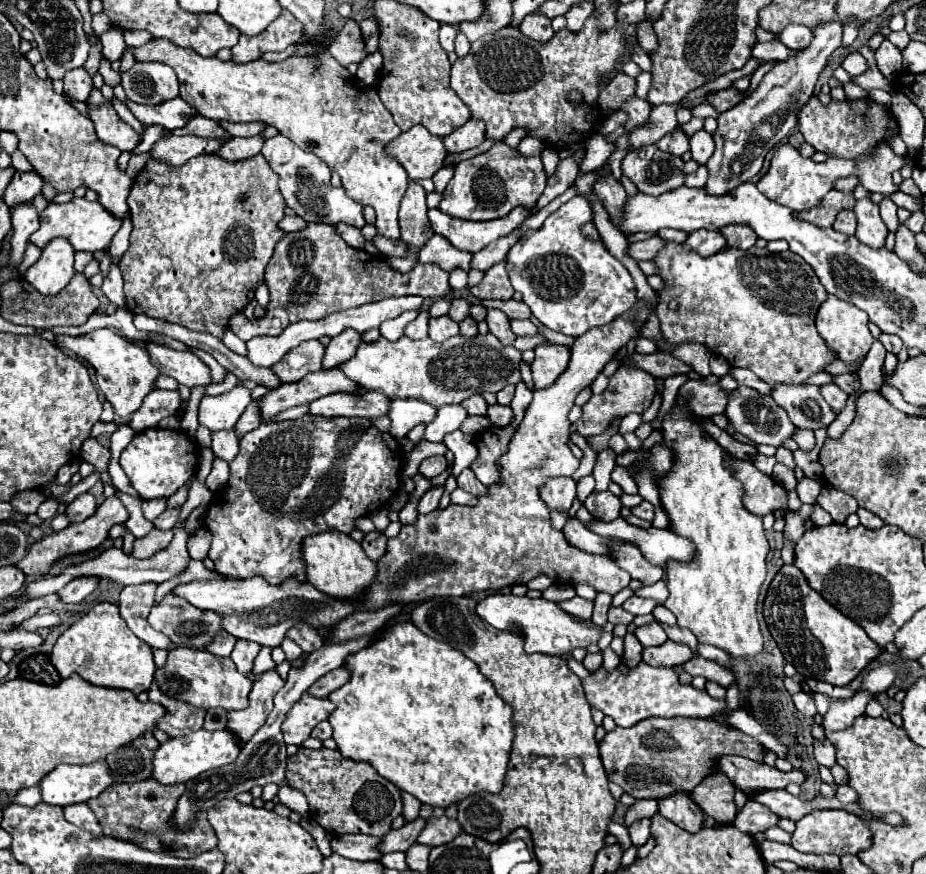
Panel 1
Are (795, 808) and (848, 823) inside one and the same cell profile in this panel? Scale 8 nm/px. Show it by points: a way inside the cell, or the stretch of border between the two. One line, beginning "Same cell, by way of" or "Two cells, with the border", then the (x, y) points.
Two cells, with the border (796, 822), (806, 816), (806, 814), (810, 814), (811, 811), (817, 809), (846, 809), (849, 813), (865, 820)

